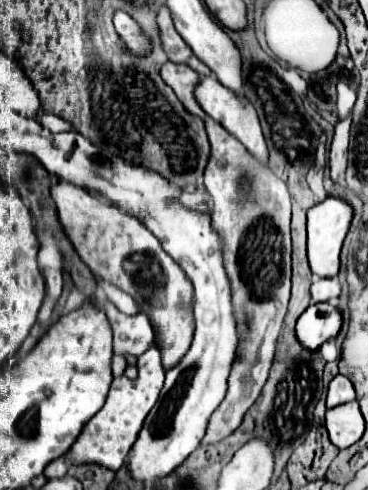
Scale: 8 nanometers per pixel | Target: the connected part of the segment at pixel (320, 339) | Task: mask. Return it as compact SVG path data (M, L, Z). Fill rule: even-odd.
M321 302L309 306L297 320L295 334L299 338L299 344L307 350L317 350L323 342L337 336L341 328L341 314L335 306Z

